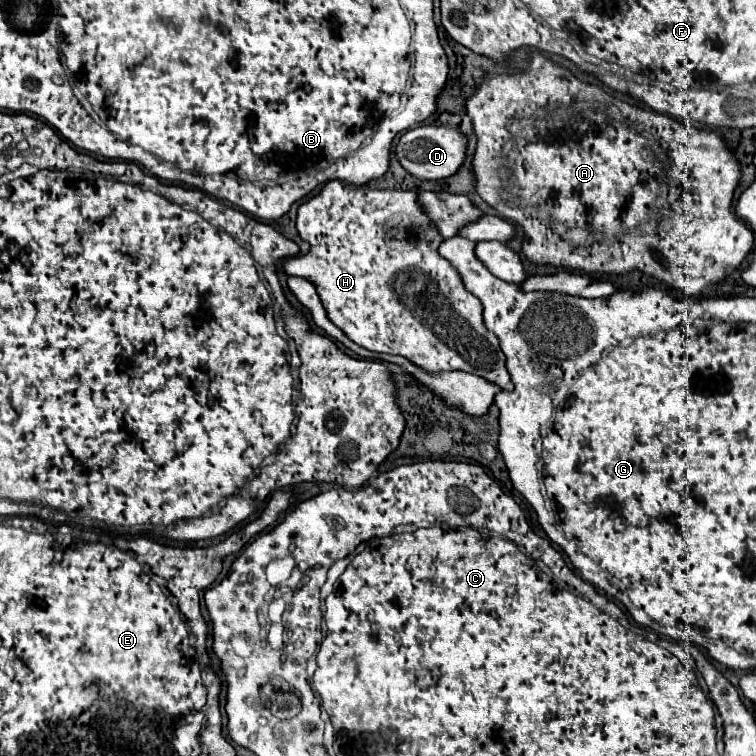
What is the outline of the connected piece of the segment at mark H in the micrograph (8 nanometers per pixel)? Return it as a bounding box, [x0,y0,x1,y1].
[285,181,513,391]

